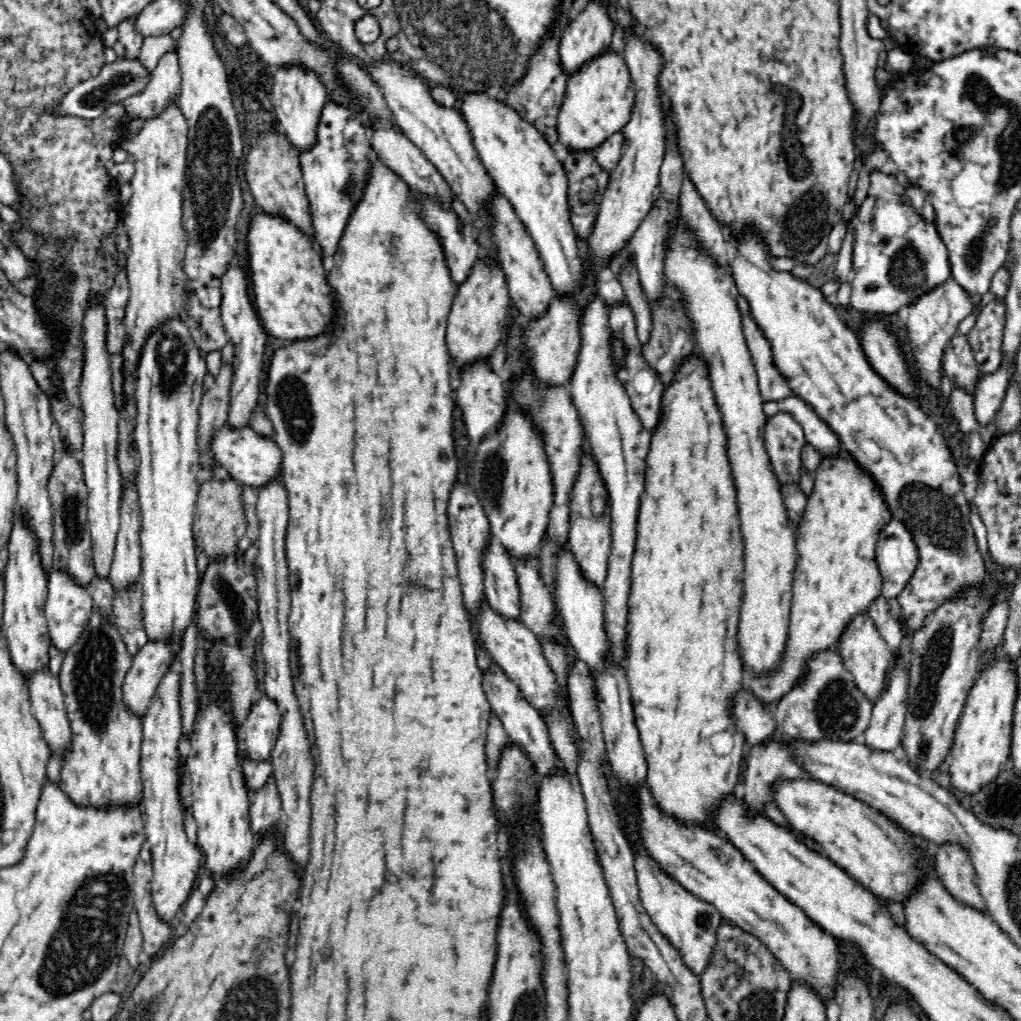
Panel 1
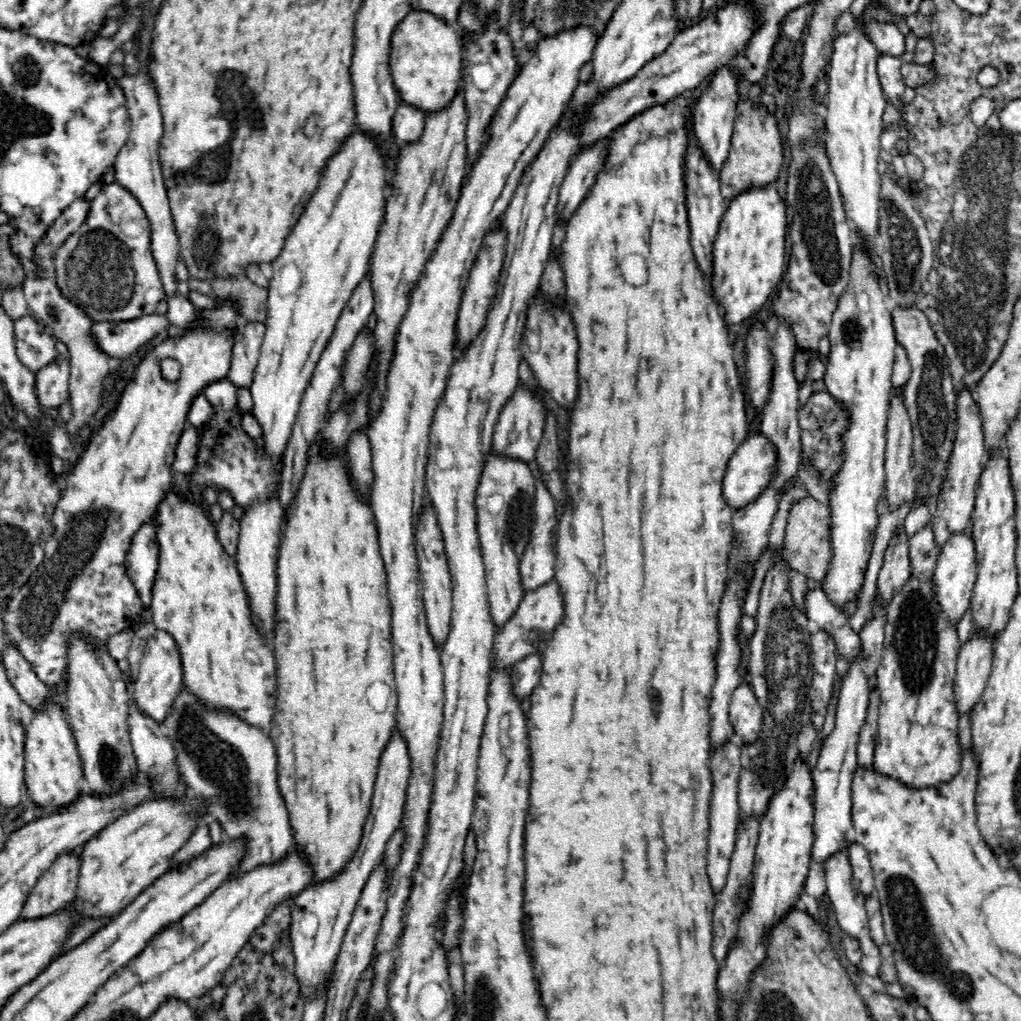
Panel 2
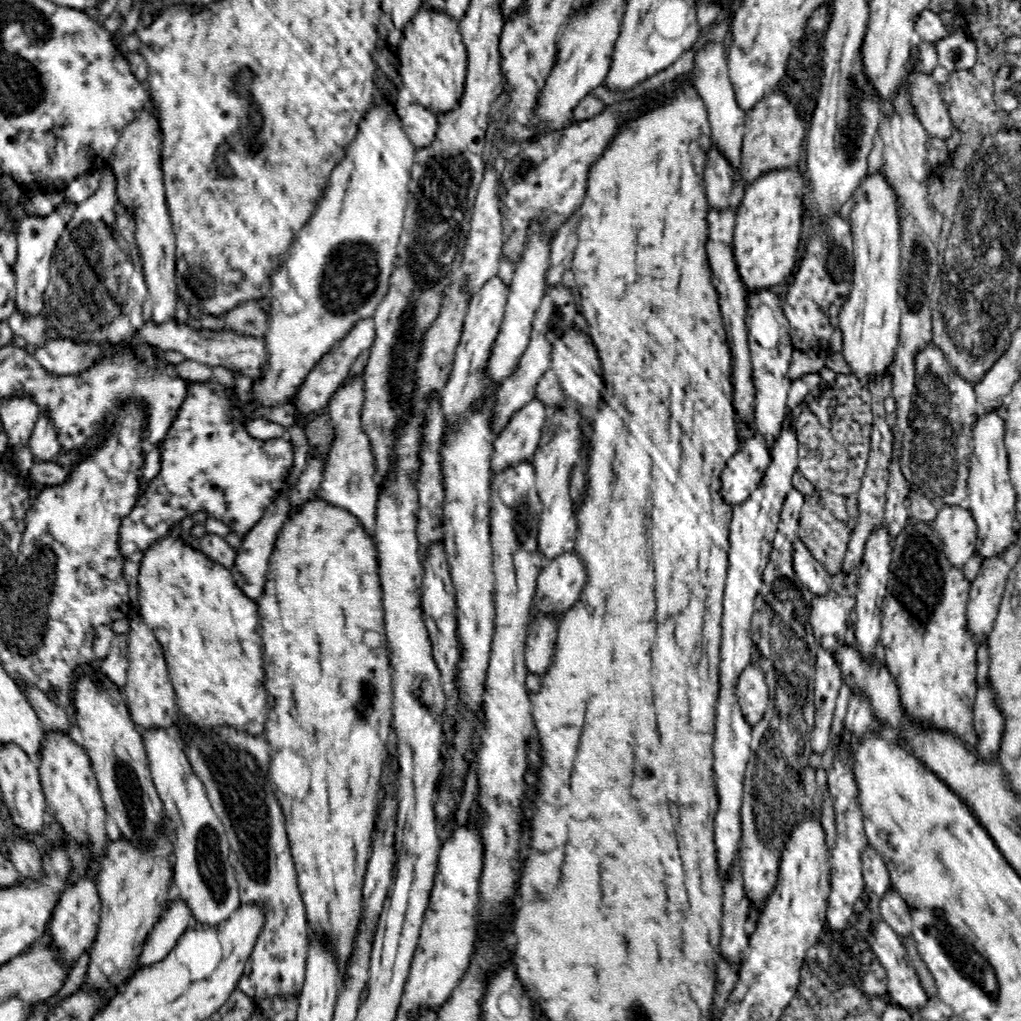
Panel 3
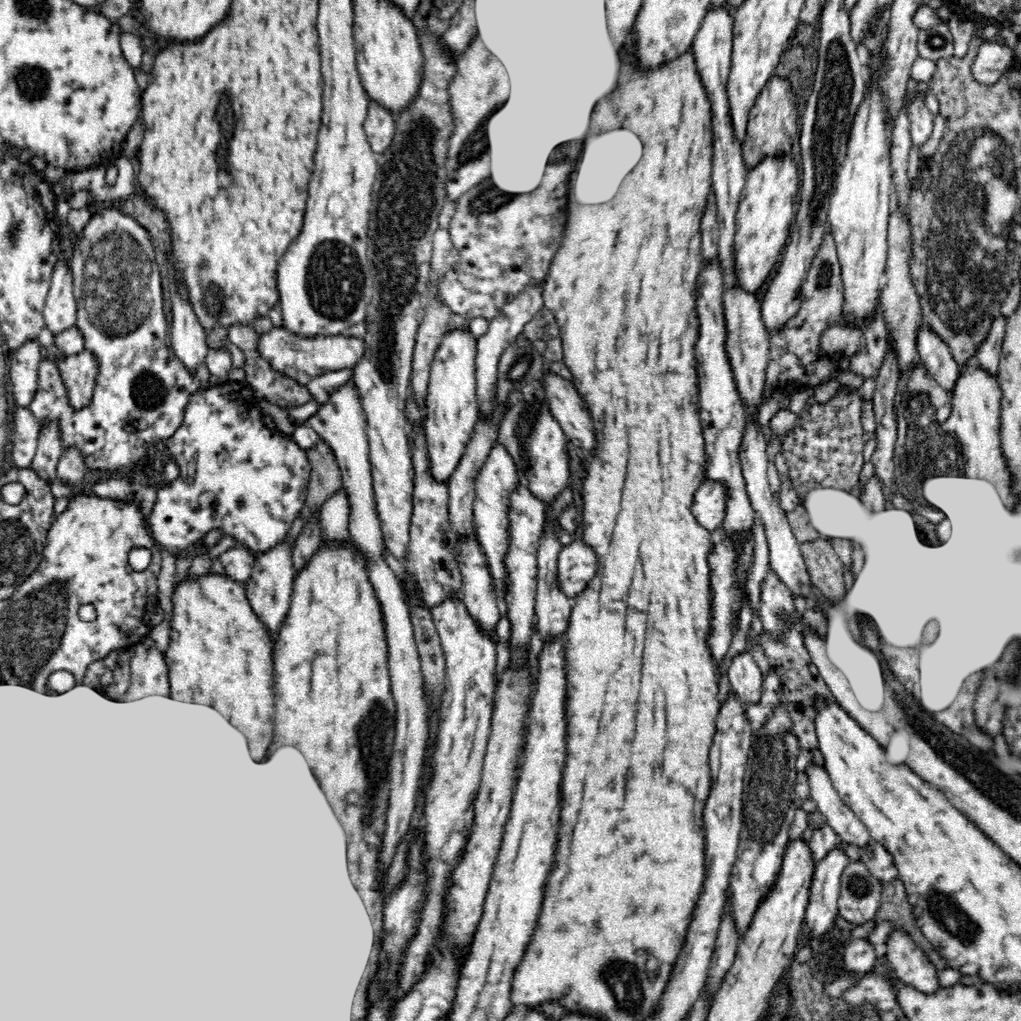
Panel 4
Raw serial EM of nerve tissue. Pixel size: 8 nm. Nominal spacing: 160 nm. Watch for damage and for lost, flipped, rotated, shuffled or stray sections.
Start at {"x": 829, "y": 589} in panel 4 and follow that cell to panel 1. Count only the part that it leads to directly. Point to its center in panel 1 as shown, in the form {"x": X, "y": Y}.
{"x": 218, "y": 519}

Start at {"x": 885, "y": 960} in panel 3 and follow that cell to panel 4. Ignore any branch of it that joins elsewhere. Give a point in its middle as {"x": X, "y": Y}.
{"x": 909, "y": 963}

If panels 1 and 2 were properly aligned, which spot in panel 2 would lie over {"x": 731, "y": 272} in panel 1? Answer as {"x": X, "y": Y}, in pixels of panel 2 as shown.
{"x": 283, "y": 267}

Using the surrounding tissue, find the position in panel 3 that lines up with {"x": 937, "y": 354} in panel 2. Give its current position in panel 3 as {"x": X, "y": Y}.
{"x": 937, "y": 366}

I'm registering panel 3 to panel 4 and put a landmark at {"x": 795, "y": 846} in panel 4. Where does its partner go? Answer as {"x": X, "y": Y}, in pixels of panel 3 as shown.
{"x": 801, "y": 864}

